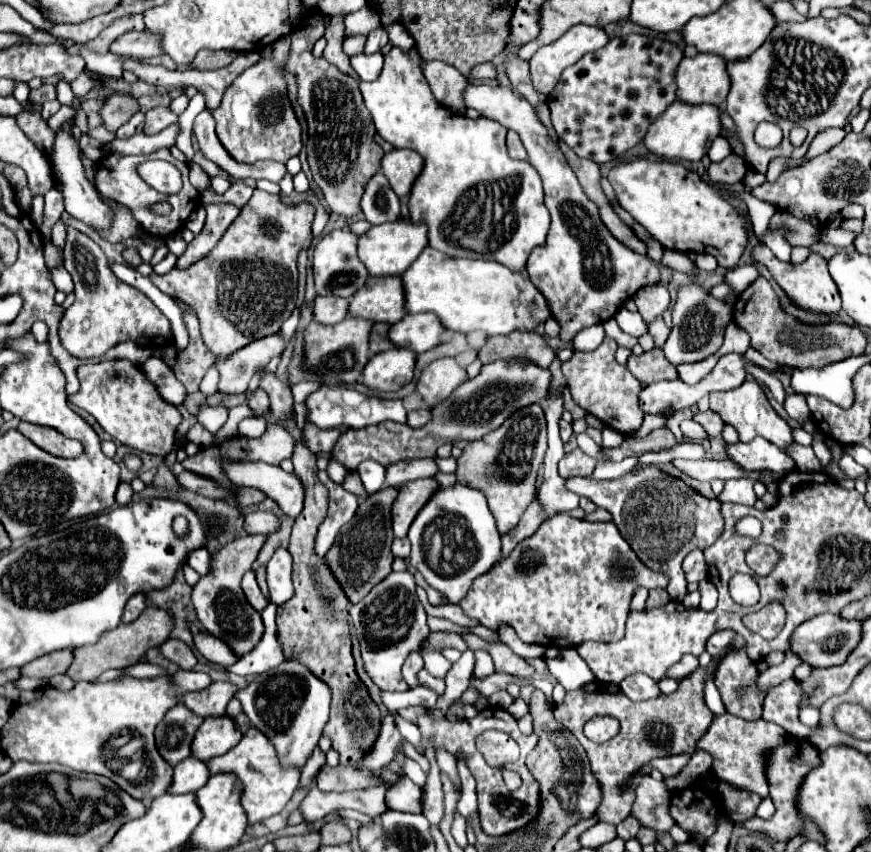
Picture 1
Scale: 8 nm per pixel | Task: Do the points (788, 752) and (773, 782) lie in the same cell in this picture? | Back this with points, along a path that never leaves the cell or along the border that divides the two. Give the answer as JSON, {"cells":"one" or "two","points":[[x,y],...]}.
{"cells":"one","points":[[779,765]]}

